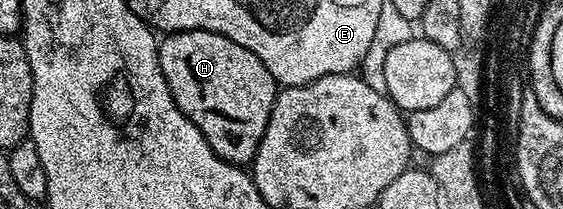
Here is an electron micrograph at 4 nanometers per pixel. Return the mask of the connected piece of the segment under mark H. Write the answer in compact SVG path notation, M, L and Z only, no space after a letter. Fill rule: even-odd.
M174 31L159 40L160 68L166 85L182 113L206 137L210 149L227 163L251 164L266 133L278 84L250 53L230 37L209 31Z

